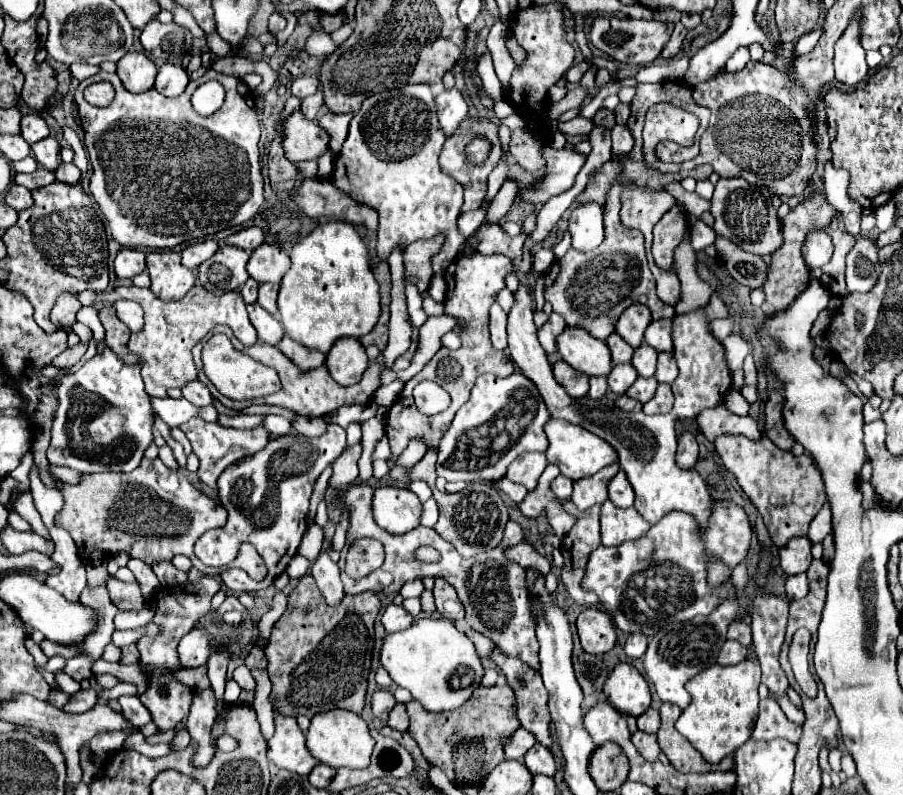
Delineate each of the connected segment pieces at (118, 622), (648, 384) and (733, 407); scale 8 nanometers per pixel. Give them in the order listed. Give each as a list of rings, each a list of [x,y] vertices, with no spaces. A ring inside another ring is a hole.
[[[139,610],[139,612],[117,612],[115,616],[115,628],[117,630],[129,630],[129,628],[139,628],[145,626],[153,618],[151,610]]]
[[[637,378],[635,384],[627,390],[627,396],[639,400],[639,402],[649,402],[657,390],[657,380],[655,378]]]
[[[731,388],[726,392],[726,399],[730,399],[730,411],[739,416],[749,414],[749,402],[740,394],[739,391]]]

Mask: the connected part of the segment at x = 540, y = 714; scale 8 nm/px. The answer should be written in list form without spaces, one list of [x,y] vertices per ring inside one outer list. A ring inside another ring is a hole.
[[[497,648],[491,654],[493,662],[503,670],[509,686],[517,696],[517,716],[521,726],[535,734],[537,742],[543,746],[551,746],[549,734],[549,708],[547,708],[547,690],[543,686],[541,674],[525,666],[517,658],[509,658]]]

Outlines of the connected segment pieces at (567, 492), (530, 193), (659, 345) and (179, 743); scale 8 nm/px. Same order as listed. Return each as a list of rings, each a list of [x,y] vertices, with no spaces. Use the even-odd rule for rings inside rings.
[[[557,476],[557,478],[551,482],[551,490],[557,494],[557,498],[559,498],[561,502],[565,502],[565,500],[571,498],[573,480],[571,480],[571,478],[565,478],[565,476]]]
[[[547,146],[541,152],[547,162],[545,176],[541,176],[537,182],[525,186],[525,190],[521,190],[521,194],[517,196],[519,202],[533,204],[537,208],[541,208],[549,198],[569,190],[575,182],[575,176],[579,174],[579,170],[585,164],[585,156],[581,156],[569,148],[553,150]]]
[[[653,320],[649,328],[645,330],[645,342],[653,346],[657,352],[667,352],[673,350],[673,340],[671,340],[671,330],[673,330],[673,320]]]
[[[179,730],[179,732],[177,732],[177,736],[175,736],[175,740],[171,740],[169,744],[171,744],[171,752],[179,752],[179,750],[185,750],[185,748],[191,744],[187,730]]]

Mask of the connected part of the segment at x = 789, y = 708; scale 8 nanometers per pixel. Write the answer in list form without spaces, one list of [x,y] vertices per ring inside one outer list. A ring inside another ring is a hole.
[[[783,696],[783,698],[777,698],[777,702],[781,704],[781,708],[783,708],[783,712],[787,714],[787,718],[789,718],[789,720],[793,720],[795,724],[803,724],[803,720],[805,720],[805,716],[803,716],[803,710],[797,710],[797,708],[795,708],[795,706],[789,702],[789,698],[787,698],[787,696]]]

